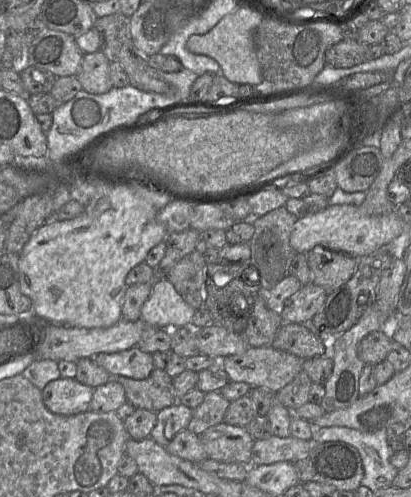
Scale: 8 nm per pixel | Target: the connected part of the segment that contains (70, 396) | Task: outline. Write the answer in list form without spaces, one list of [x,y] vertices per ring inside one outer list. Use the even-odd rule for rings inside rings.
[[[59,378],[50,381],[42,392],[42,399],[52,413],[71,416],[90,410],[94,388],[75,378]]]

